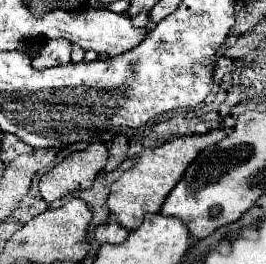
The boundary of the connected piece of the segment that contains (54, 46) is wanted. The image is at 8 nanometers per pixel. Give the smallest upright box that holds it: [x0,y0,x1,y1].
[32,40,70,70]

